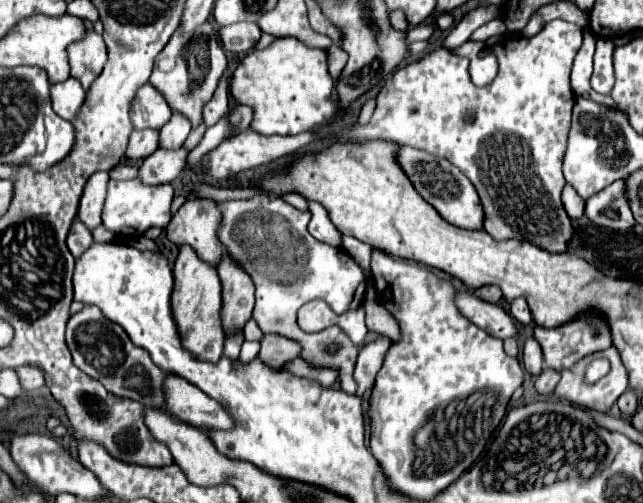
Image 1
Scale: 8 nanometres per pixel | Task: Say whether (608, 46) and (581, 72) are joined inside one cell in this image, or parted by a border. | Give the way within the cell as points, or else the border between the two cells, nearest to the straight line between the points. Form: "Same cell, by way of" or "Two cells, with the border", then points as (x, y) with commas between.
Two cells, with the border (592, 93), (590, 81), (592, 78), (592, 73), (595, 65), (595, 48), (597, 38)

